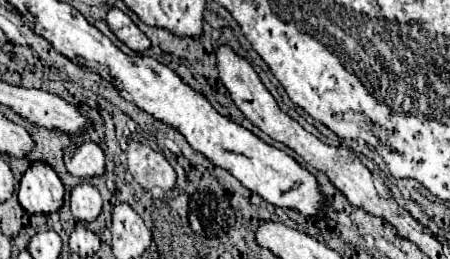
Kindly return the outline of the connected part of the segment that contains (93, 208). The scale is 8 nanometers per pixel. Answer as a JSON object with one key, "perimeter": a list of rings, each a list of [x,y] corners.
{"perimeter":[[[80,183],[78,187],[72,189],[70,207],[72,207],[72,215],[76,219],[92,223],[102,211],[102,197],[100,197],[98,189],[92,187],[90,183]]]}

